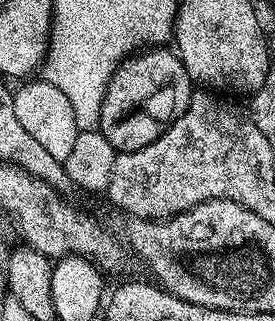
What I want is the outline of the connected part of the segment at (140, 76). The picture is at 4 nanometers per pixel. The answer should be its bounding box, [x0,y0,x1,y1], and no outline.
[98,47,192,153]

